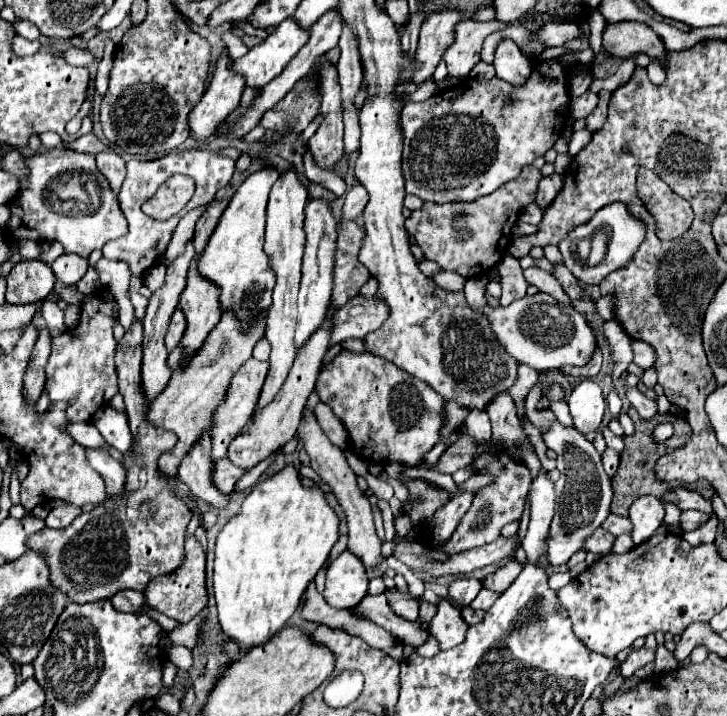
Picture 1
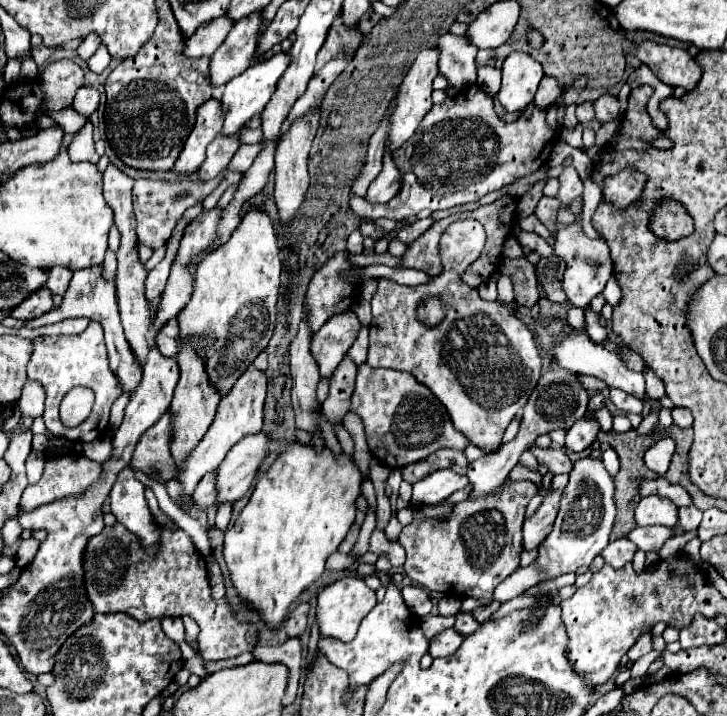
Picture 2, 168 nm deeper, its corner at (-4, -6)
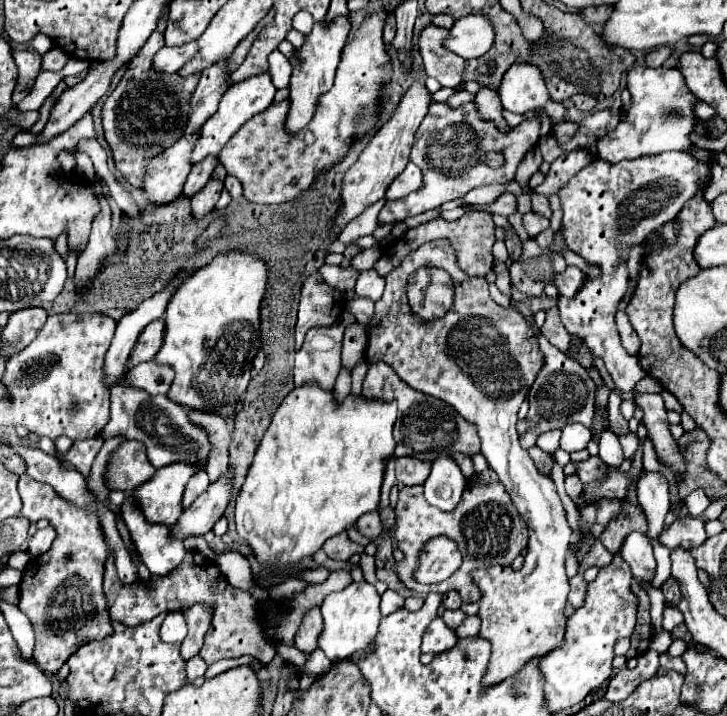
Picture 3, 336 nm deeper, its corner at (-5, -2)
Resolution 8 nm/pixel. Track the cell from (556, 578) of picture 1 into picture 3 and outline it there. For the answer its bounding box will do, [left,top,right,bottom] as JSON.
[456,614,482,638]

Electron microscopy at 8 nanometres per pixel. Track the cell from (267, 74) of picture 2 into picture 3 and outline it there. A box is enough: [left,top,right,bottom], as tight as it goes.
[192,72,276,162]

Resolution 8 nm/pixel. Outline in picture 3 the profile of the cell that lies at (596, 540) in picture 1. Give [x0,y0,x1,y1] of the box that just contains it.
[618,532,656,582]

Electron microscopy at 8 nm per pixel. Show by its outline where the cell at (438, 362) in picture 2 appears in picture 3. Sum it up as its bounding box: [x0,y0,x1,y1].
[366,240,572,686]

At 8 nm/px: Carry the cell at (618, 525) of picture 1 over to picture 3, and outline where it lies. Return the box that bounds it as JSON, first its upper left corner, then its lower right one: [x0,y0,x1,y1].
[658,516,706,550]

